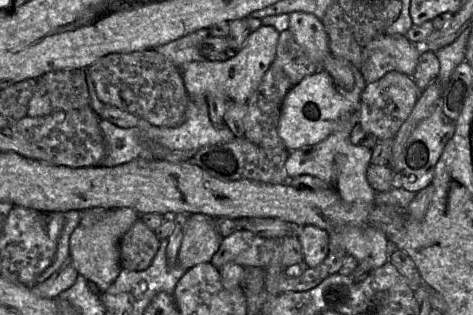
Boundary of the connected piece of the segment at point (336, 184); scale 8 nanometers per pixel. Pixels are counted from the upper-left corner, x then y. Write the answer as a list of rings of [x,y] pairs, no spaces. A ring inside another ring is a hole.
[[[342,121],[339,129],[321,142],[290,151],[285,162],[289,179],[302,174],[312,175],[325,181],[347,203],[375,204],[376,191],[366,176],[367,168],[371,164],[372,150],[351,143],[350,134],[354,126],[349,121]]]

